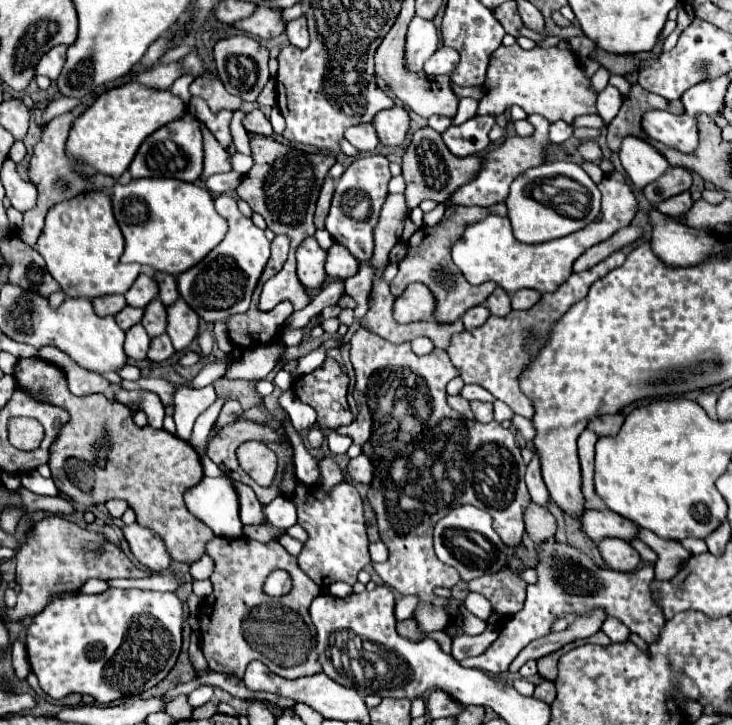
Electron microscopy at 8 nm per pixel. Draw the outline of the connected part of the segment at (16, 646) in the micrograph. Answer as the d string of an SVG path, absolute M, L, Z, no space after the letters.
M14 640L14 644L12 644L12 662L14 662L14 670L16 670L18 678L26 678L30 674L26 646L20 640Z

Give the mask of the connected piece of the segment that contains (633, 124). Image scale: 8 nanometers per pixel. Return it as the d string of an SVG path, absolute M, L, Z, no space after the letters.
M634 84L630 94L624 96L624 104L618 112L618 116L608 124L608 134L606 134L606 142L608 148L612 152L620 150L620 144L626 136L636 136L642 138L642 114L650 108L660 108L660 110L668 110L668 112L682 112L682 102L680 100L666 100L654 92L646 92L640 84Z

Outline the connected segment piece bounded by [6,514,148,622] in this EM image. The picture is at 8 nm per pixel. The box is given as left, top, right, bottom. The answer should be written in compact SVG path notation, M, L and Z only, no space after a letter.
M50 514L44 520L36 522L30 532L26 534L26 542L16 550L16 584L22 588L22 598L18 598L14 608L6 608L6 618L12 622L20 622L26 616L34 616L44 610L48 604L50 594L62 592L62 590L78 590L88 578L98 580L110 580L110 578L144 578L148 576L144 570L138 570L124 552L108 542L106 548L110 548L110 556L88 556L86 548L80 546L86 536L98 536L102 540L104 536L98 532L90 532L86 528L80 528L78 524Z

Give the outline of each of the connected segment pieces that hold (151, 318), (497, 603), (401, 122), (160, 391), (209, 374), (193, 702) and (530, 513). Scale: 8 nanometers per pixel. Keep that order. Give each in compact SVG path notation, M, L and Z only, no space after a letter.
M158 298L152 300L152 302L144 308L144 318L142 318L140 324L146 328L146 332L148 332L150 338L156 338L156 336L164 334L164 332L166 332L166 326L168 326L166 306L164 306Z
M506 568L498 574L488 574L478 580L470 580L468 588L472 592L482 594L494 608L494 612L512 616L522 608L522 600L526 598L526 582L518 578L518 572Z
M400 106L382 110L374 116L374 128L380 138L380 144L384 146L402 146L406 132L410 128L410 118L408 112Z
M142 378L142 380L138 380L138 382L128 382L128 380L124 380L124 382L122 382L122 388L128 388L128 390L146 388L146 390L152 390L152 392L156 392L158 396L162 396L164 406L172 404L174 384L170 384L168 380L160 380L160 378Z
M232 352L232 358L226 360L226 362L206 364L206 366L202 368L202 372L192 380L192 386L194 386L194 388L202 388L202 386L206 386L206 384L212 384L212 382L218 380L220 376L224 376L226 366L228 366L232 360L238 360L238 358L240 358L240 354L238 354L238 352Z
M198 686L192 694L188 694L188 704L192 708L198 708L212 700L212 686Z
M532 502L530 508L526 510L526 532L530 534L534 544L540 546L542 542L546 542L548 538L554 536L556 520L546 508Z

